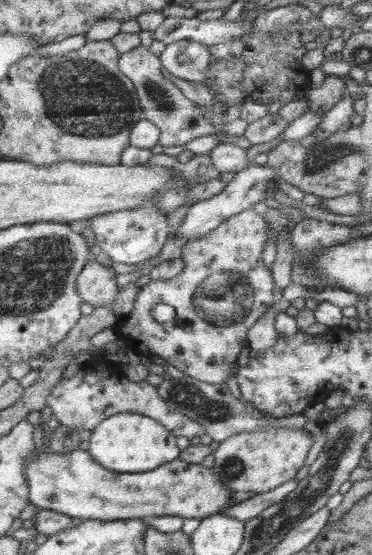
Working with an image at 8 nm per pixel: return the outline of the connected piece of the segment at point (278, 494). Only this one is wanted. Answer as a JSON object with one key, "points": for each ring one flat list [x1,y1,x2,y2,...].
{"points":[[292,480,268,493,255,494,251,499,241,501,241,503,233,503,231,507,222,512,222,515,239,519,239,521,248,522,250,519,253,519,253,517,262,515,267,507,272,507,273,505,284,501,285,496,294,492,297,483,298,481]]}

